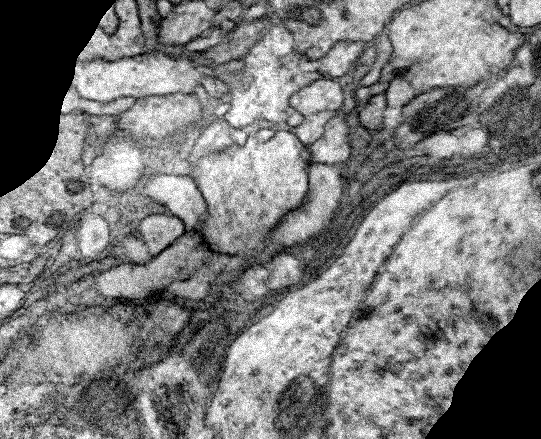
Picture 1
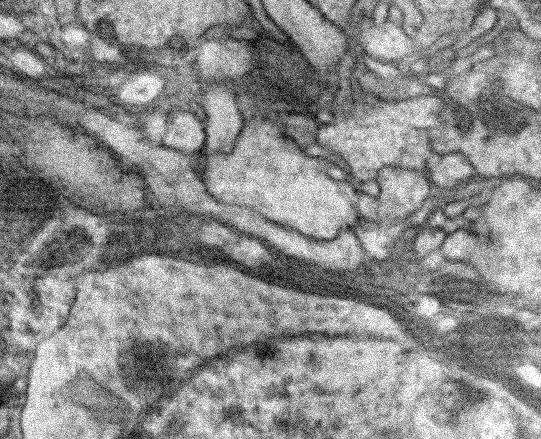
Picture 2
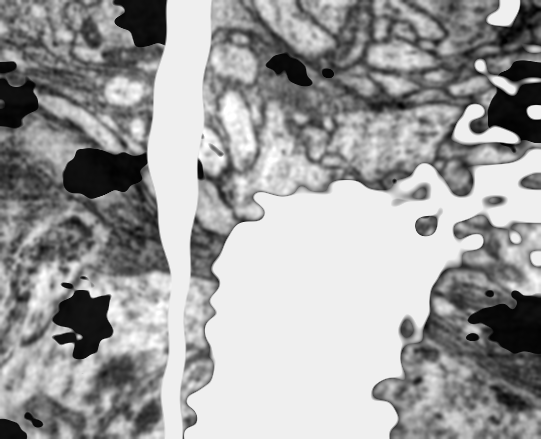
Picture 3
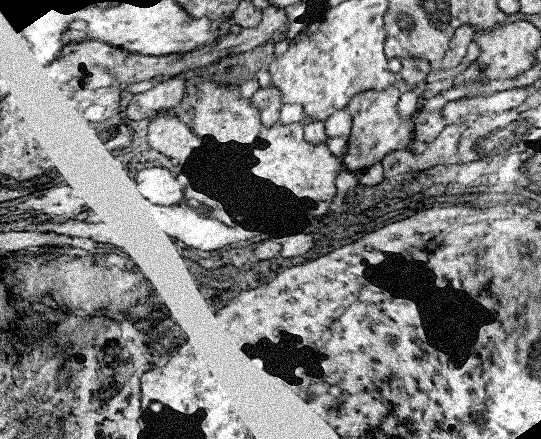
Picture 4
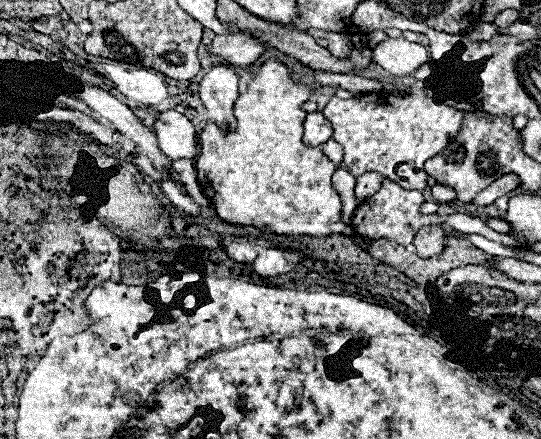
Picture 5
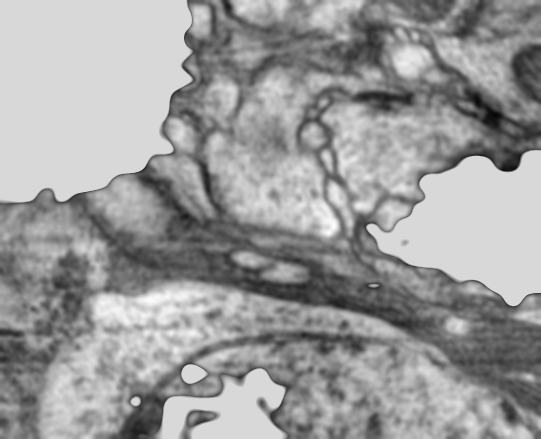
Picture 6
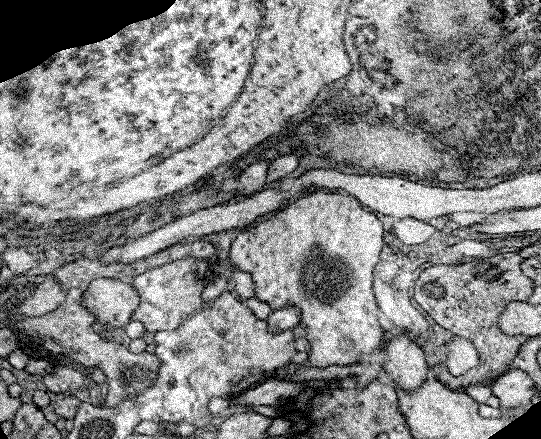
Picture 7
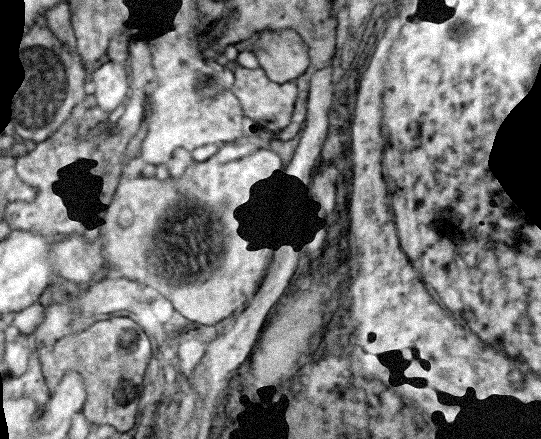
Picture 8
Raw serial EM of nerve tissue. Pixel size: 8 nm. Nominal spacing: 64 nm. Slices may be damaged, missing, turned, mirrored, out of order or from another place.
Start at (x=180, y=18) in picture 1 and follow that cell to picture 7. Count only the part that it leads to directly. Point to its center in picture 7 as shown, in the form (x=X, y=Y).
(x=238, y=432)

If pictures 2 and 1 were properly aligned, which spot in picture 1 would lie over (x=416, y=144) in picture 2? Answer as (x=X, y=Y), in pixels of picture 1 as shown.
(x=297, y=66)

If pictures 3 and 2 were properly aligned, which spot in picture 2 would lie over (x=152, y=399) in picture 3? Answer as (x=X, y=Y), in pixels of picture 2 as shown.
(x=178, y=408)

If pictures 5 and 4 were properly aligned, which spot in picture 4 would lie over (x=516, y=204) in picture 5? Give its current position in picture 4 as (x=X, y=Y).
(x=489, y=43)

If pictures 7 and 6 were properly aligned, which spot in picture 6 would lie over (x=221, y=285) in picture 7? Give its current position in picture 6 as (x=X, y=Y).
(x=353, y=208)

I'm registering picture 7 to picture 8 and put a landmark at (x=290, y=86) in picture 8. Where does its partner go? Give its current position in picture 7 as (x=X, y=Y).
(x=135, y=282)

